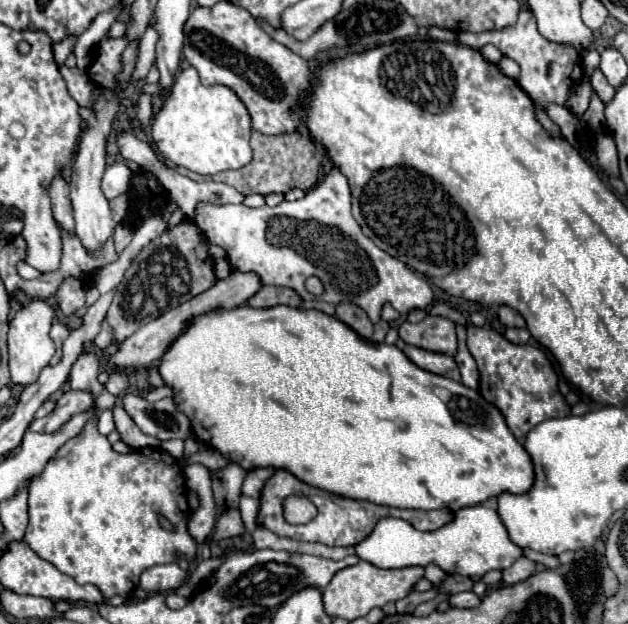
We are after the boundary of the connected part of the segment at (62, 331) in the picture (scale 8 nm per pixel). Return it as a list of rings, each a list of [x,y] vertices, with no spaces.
[[[55,321],[52,324],[50,337],[53,341],[55,341],[55,355],[53,355],[53,359],[51,359],[51,365],[57,365],[59,361],[61,361],[61,345],[63,345],[63,340],[65,340],[70,334],[70,330],[66,325]]]

